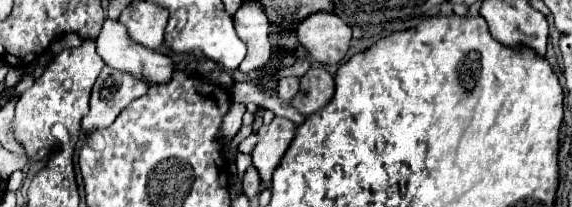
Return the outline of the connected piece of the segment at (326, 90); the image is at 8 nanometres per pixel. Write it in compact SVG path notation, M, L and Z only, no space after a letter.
M311 66L309 72L301 78L301 88L291 100L291 104L303 114L309 116L329 104L335 94L333 76L323 66Z

